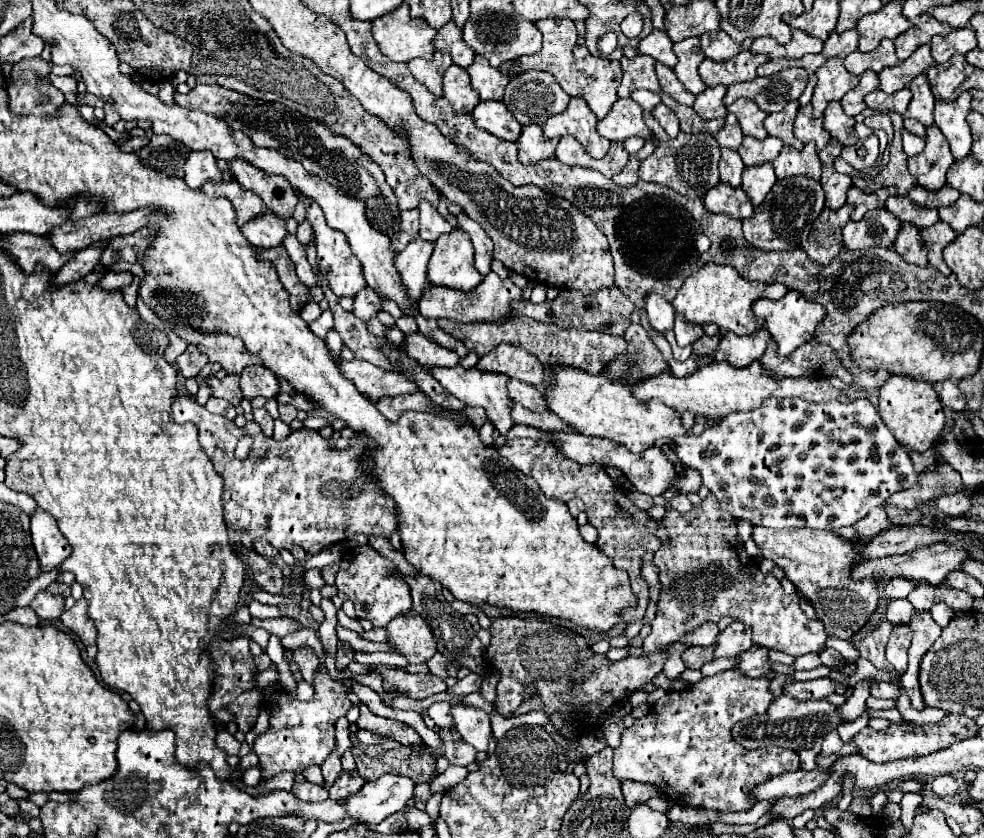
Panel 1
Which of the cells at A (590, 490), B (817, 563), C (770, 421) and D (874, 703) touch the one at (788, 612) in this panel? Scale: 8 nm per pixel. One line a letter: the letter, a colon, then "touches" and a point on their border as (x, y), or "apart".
A: touches (659, 536)
B: touches (823, 625)
C: touches (721, 506)
D: apart

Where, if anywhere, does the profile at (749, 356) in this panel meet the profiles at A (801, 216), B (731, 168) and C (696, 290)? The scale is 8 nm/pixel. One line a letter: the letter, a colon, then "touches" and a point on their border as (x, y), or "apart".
A: apart
B: apart
C: touches (742, 334)

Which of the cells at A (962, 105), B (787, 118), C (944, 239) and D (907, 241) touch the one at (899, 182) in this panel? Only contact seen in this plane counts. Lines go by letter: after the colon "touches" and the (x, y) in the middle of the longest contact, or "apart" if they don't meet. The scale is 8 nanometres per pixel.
A: apart
B: apart
C: apart
D: apart

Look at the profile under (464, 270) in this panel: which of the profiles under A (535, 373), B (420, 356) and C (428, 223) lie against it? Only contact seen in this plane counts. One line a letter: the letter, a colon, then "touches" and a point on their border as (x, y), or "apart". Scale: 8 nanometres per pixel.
A: apart
B: apart
C: touches (442, 235)

